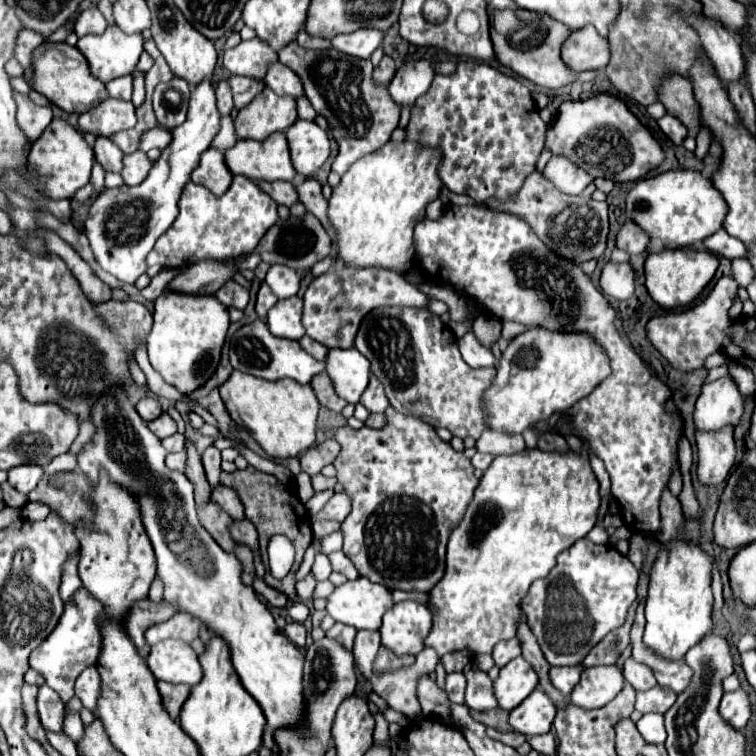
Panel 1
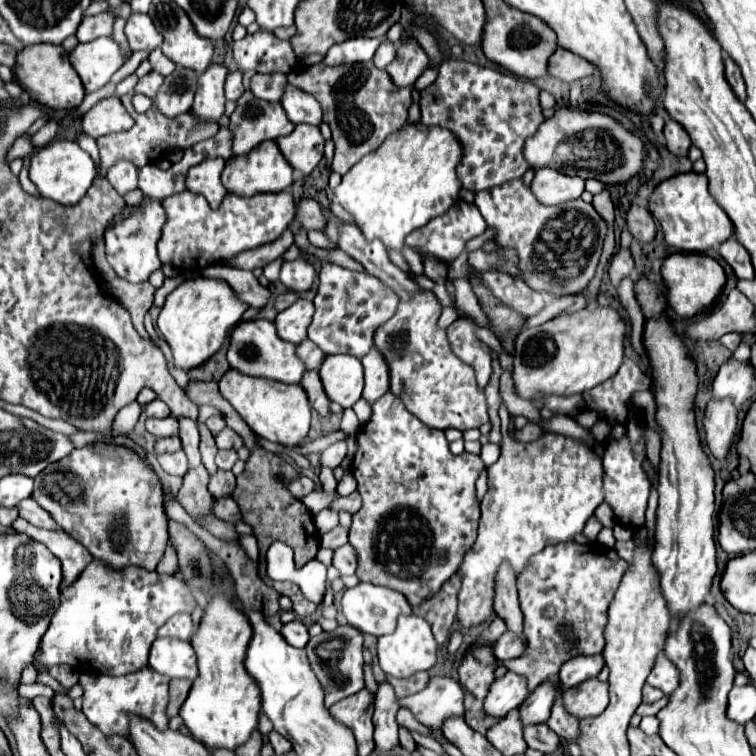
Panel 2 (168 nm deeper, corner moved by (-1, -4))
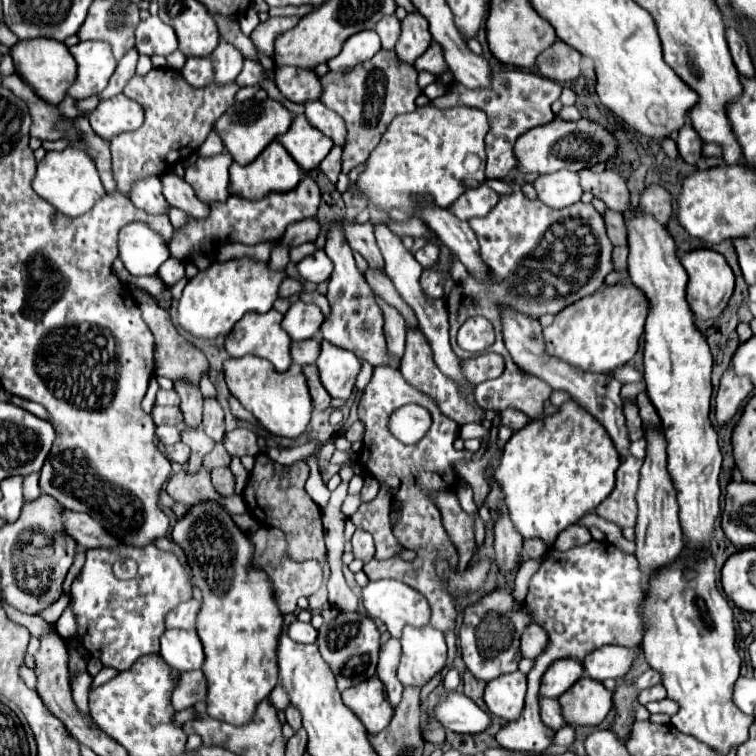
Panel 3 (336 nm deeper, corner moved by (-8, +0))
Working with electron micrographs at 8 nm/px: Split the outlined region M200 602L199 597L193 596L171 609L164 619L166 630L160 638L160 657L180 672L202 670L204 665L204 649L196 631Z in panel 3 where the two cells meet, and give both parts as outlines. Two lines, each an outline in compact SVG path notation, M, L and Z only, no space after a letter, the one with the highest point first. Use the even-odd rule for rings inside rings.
M193 596L192 599L181 602L171 609L164 619L166 629L196 630L196 617L200 611L200 602L199 597Z
M166 629L160 638L160 657L180 672L202 670L204 649L197 631Z

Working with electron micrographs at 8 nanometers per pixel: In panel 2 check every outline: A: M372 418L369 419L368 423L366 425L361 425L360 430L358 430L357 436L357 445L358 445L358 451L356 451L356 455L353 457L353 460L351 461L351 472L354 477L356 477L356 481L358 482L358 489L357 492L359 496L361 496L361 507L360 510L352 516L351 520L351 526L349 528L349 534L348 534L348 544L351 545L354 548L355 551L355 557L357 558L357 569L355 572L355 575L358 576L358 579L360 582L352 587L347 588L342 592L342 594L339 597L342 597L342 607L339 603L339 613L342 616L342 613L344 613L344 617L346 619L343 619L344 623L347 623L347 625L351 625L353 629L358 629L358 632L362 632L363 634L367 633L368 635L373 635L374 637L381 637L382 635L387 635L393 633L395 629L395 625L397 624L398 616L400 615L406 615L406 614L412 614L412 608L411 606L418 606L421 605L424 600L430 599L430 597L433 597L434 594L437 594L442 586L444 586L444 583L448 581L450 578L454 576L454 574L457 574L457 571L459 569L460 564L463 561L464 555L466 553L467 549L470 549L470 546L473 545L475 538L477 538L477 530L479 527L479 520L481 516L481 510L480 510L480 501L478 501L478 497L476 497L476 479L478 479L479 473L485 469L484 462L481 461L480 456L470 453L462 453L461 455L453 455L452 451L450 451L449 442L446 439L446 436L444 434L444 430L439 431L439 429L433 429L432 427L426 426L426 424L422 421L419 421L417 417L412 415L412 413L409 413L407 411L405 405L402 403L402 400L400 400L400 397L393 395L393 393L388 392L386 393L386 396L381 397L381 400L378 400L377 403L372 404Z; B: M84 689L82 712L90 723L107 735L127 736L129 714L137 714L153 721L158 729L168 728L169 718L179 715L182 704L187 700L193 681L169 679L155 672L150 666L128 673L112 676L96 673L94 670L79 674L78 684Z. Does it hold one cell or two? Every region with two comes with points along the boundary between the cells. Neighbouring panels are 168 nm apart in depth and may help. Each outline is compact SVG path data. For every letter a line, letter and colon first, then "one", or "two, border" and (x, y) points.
A: two, border (360, 582), (371, 582), (397, 590), (404, 595), (410, 606)
B: two, border (171, 680), (168, 683), (168, 693), (166, 696), (165, 712), (168, 718)

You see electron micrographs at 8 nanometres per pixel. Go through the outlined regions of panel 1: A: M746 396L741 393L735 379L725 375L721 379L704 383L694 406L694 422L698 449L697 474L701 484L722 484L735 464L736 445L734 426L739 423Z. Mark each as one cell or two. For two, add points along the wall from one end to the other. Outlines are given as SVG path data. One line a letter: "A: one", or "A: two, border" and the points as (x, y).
A: two, border (733, 426), (726, 424), (716, 431), (696, 430)

